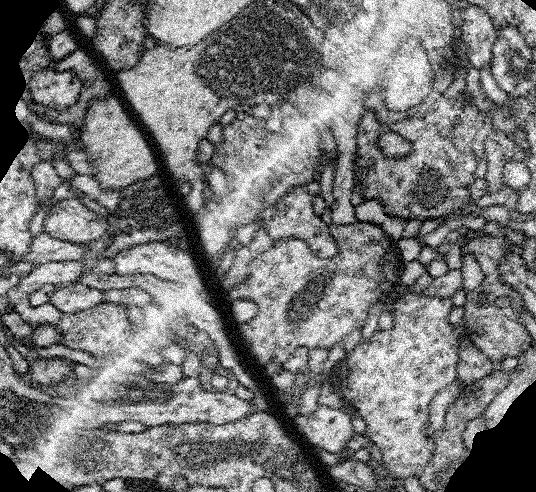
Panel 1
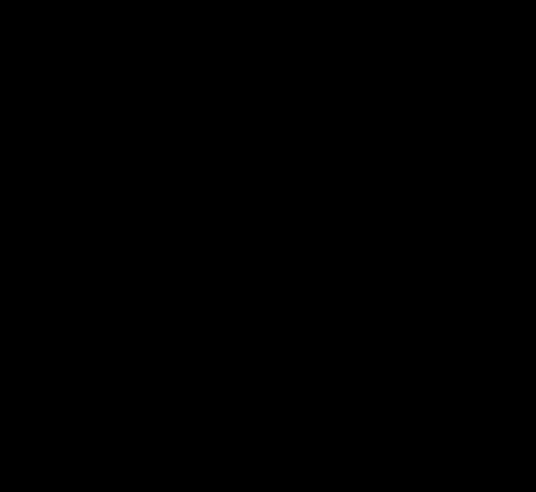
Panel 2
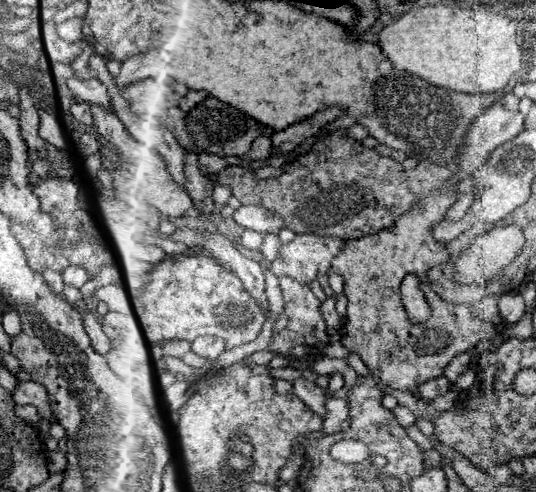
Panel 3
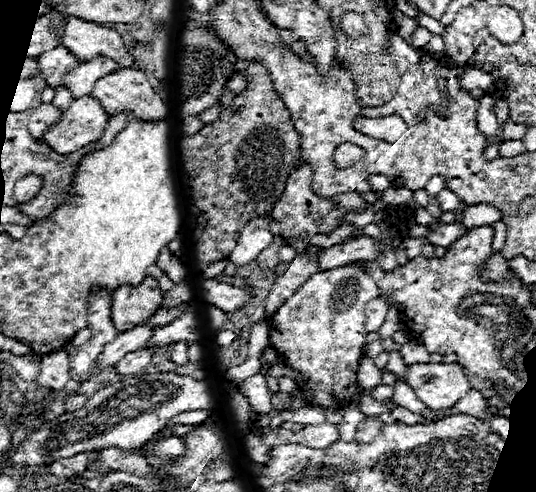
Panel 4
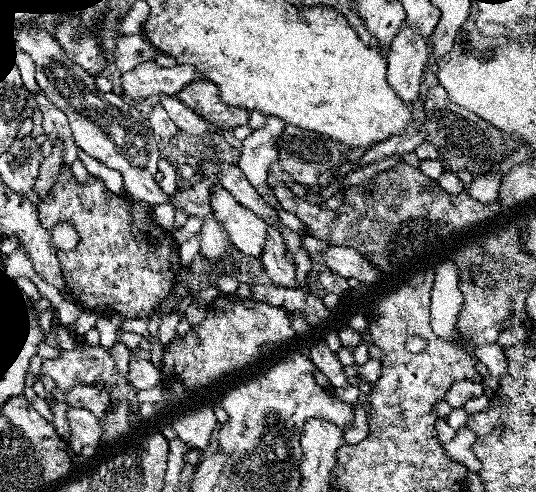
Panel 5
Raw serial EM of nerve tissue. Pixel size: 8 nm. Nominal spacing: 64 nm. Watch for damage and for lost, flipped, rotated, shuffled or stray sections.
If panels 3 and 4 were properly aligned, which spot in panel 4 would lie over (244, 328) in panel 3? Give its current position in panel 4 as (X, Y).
(365, 280)

